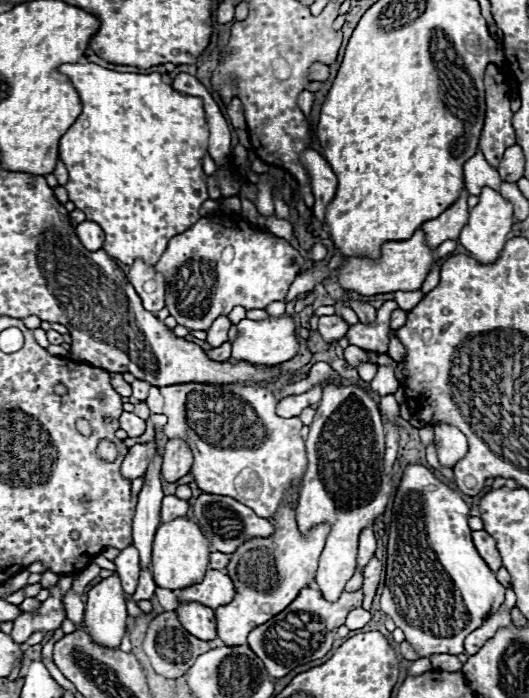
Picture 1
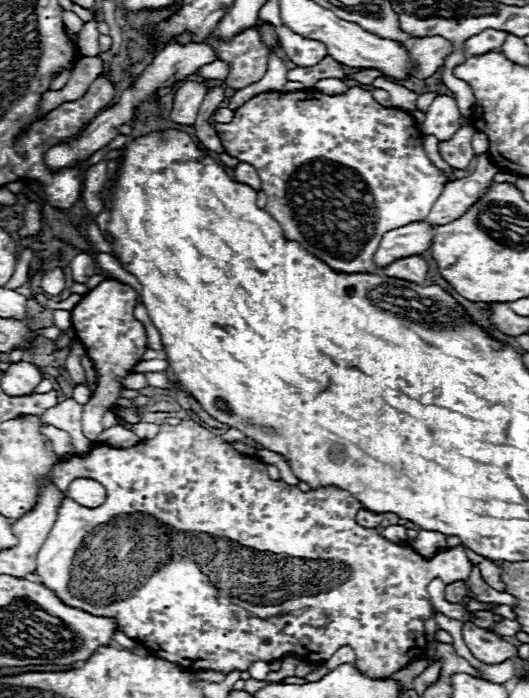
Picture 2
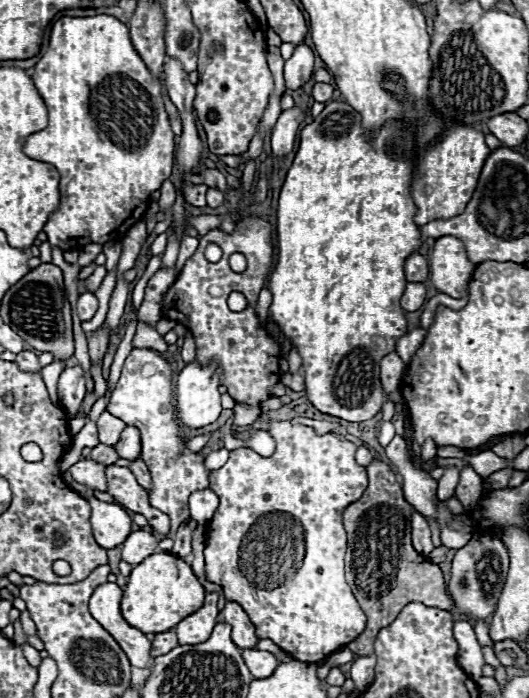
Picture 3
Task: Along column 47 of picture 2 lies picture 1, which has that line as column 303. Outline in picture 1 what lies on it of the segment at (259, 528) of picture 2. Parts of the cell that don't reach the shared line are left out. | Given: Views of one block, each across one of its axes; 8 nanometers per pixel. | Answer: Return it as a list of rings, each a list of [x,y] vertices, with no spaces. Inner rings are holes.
[[[296,488],[288,490],[286,496],[288,504],[284,504],[278,510],[278,514],[272,518],[276,532],[270,538],[250,538],[234,554],[230,554],[228,576],[236,586],[236,596],[230,604],[216,608],[218,638],[226,646],[246,644],[246,636],[250,630],[254,630],[254,626],[260,626],[262,622],[268,622],[274,614],[282,612],[298,596],[298,590],[302,590],[302,586],[308,586],[314,580],[318,558],[326,542],[328,526],[326,524],[316,526],[304,538],[298,532],[296,518],[294,518],[292,502],[296,498],[298,498],[298,490]]]

